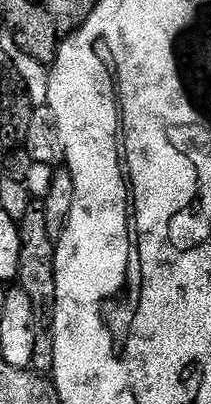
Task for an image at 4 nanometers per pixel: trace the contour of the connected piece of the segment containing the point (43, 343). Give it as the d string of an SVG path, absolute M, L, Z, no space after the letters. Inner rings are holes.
M33 207L26 211L20 222L22 235L22 260L18 263L16 281L26 296L30 298L30 307L34 311L36 342L31 368L41 375L51 374L54 367L54 339L52 338L52 316L56 310L56 241L46 231L46 215L43 208Z

